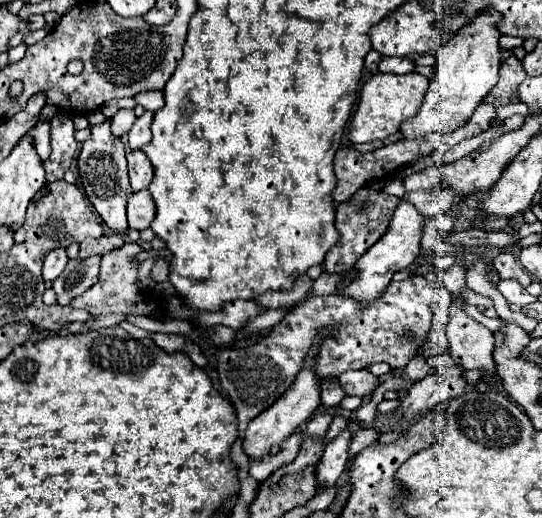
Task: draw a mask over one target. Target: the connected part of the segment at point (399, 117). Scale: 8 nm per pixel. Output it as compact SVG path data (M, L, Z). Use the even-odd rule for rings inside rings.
M416 71L408 75L384 75L384 73L372 75L362 85L360 103L350 121L348 139L352 143L366 143L366 141L382 141L388 135L394 135L400 129L400 123L410 119L418 111L426 95L426 89L428 89L428 79Z

